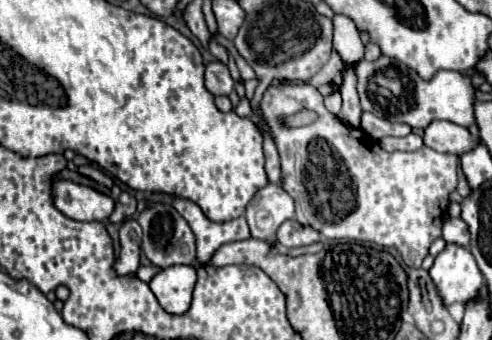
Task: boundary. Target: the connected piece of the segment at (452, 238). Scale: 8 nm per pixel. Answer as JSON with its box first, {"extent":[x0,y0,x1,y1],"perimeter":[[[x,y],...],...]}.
{"extent":[442,217,470,247],"perimeter":[[[454,217],[444,219],[442,237],[446,239],[446,243],[456,243],[456,245],[462,245],[462,247],[468,247],[468,243],[470,243],[468,225],[462,219],[454,219]]]}

